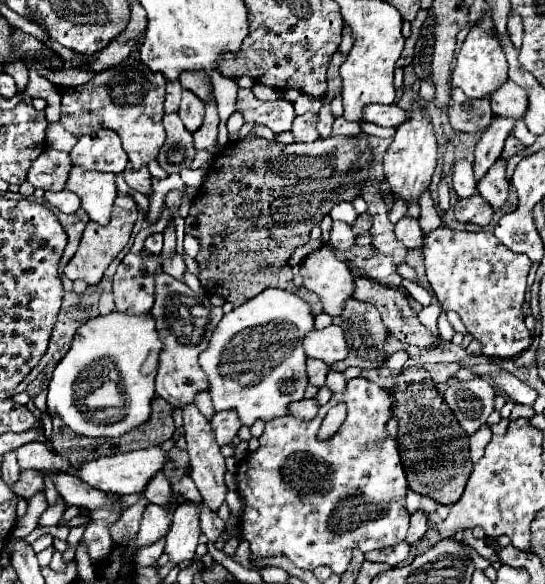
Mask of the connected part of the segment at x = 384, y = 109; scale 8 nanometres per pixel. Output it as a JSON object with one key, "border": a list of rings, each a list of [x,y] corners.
{"border":[[[396,103],[392,105],[370,105],[364,109],[364,121],[376,123],[380,127],[398,127],[408,119],[408,113],[398,107]]]}

